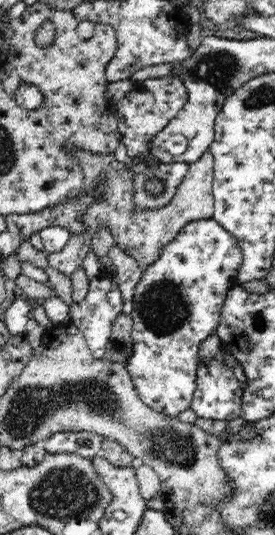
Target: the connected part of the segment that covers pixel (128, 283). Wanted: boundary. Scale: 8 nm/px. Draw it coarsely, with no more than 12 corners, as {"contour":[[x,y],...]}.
{"contour":[[118,245],[109,250],[113,279],[128,302],[144,267]]}

